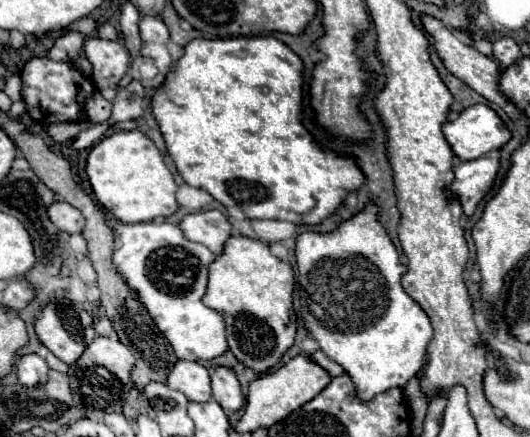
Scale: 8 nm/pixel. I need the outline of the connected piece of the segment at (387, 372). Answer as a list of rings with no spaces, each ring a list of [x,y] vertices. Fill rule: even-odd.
[[[369,204],[363,212],[343,222],[331,234],[305,232],[297,236],[297,272],[299,288],[297,296],[301,302],[303,318],[307,330],[319,342],[321,350],[335,362],[339,362],[345,372],[353,378],[357,392],[363,400],[371,400],[379,392],[389,388],[403,388],[423,366],[427,344],[433,338],[433,326],[425,310],[403,290],[401,276],[405,274],[405,264],[399,252],[389,240],[385,228],[377,222],[379,208]]]

